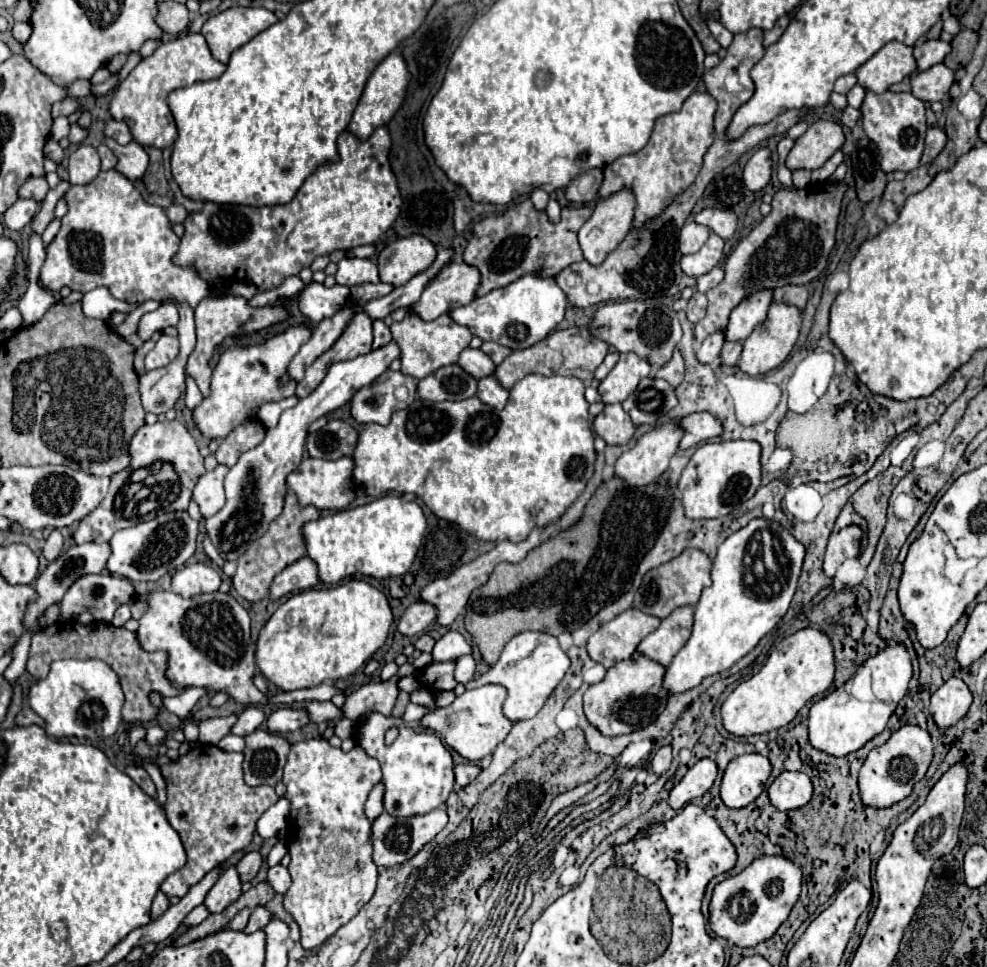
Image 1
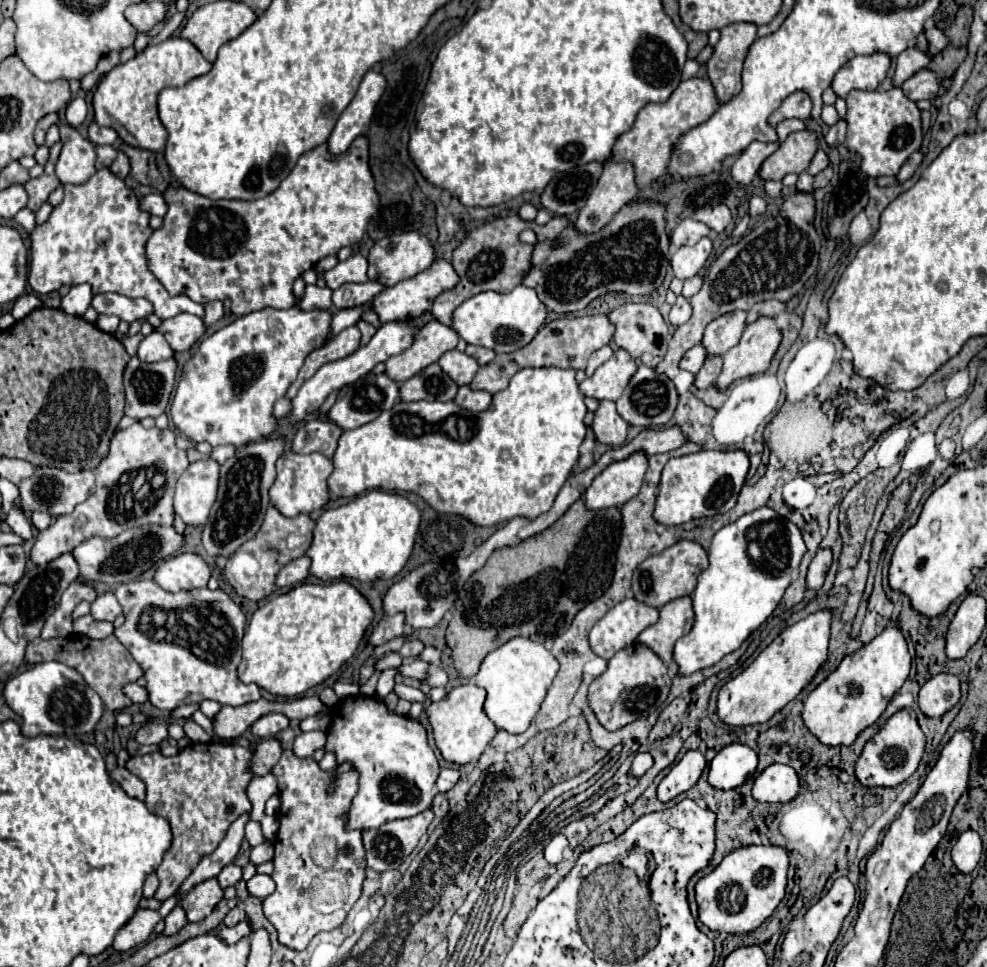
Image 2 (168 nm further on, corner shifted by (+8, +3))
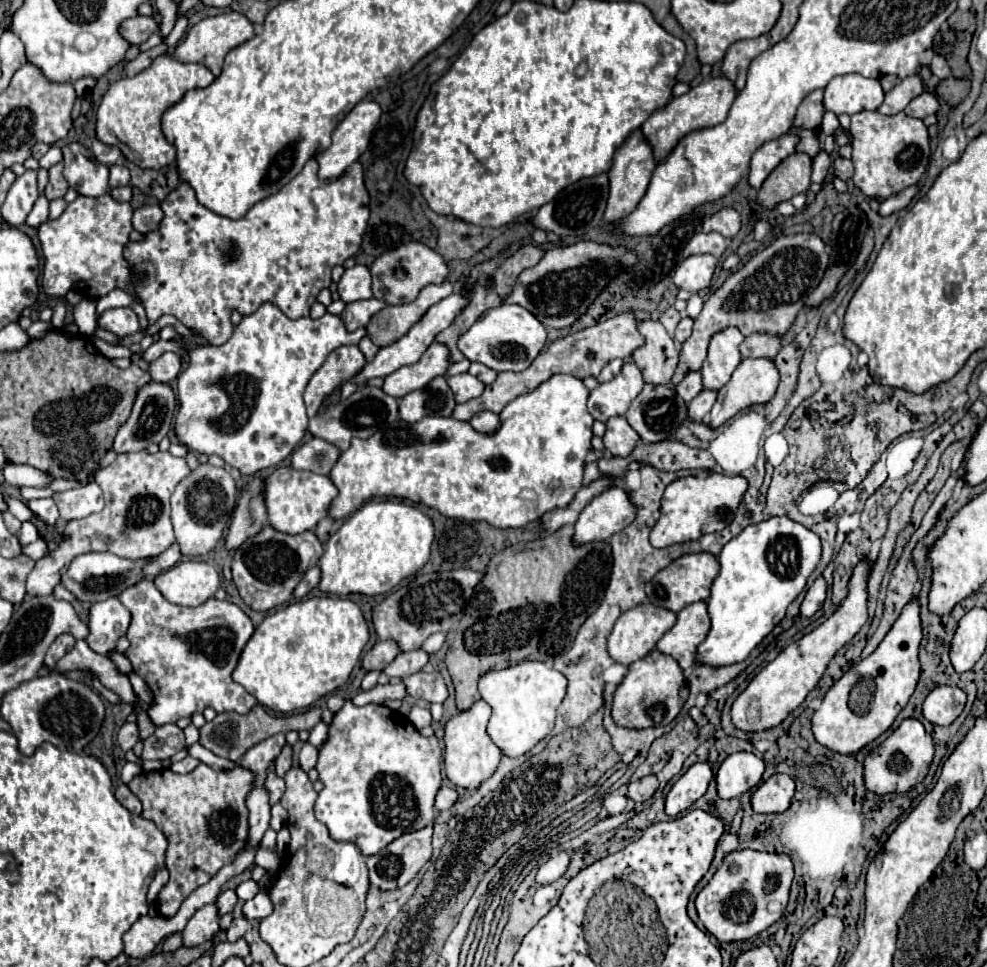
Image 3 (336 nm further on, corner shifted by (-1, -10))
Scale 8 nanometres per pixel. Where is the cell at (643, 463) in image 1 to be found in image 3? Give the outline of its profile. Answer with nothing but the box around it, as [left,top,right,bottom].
[573,487,635,545]

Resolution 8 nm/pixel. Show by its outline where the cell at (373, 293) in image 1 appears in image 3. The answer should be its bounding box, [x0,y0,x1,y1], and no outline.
[341,297,385,331]

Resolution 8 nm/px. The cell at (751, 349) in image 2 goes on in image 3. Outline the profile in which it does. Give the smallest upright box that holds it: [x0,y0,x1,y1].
[709,359,779,429]

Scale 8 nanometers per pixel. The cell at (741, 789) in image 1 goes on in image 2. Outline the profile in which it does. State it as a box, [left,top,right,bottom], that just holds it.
[708,744,758,790]

